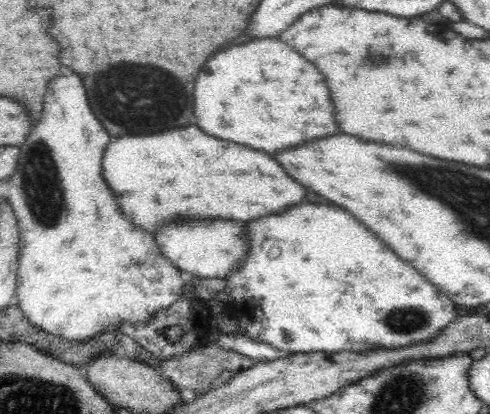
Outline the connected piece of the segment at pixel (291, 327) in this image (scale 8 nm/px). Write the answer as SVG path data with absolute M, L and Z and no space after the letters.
M302 202L294 208L288 208L282 214L272 214L272 216L264 216L258 220L252 220L246 224L246 240L248 240L248 256L244 258L242 266L238 270L234 269L225 279L225 292L228 294L229 300L223 306L225 314L231 318L238 320L240 326L239 334L253 340L254 342L265 342L278 350L293 353L309 353L309 352L342 352L342 350L350 350L350 352L362 352L362 350L370 350L370 348L400 348L400 346L408 346L408 344L416 344L426 342L433 339L452 319L456 318L455 304L444 296L442 292L438 292L424 276L420 276L412 266L404 264L382 240L378 240L362 222L358 222L352 214L348 214L342 208L336 206L326 206L326 204L308 204Z

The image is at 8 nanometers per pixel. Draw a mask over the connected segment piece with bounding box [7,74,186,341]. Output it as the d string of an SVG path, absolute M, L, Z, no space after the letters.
M78 74L56 76L54 80L48 82L41 114L37 116L37 121L33 124L28 138L19 146L20 156L18 156L18 164L14 174L8 179L10 190L7 200L16 215L20 239L15 298L20 309L22 309L22 312L32 325L42 329L42 331L46 331L50 335L56 335L69 341L87 341L109 326L117 333L122 323L145 323L158 311L178 302L182 298L186 286L185 274L162 254L154 240L154 236L142 232L140 228L136 228L134 224L128 222L129 218L120 214L121 208L118 208L114 193L102 176L101 162L103 152L108 148L111 139L108 136L108 132L102 127L102 123L98 121L98 117L92 112L92 107L88 103L88 95L86 95L86 89L84 89L80 76Z

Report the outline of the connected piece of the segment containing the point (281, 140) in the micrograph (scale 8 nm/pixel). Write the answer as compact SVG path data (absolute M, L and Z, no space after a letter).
M276 38L252 40L214 54L198 72L194 86L196 126L220 140L250 146L260 152L288 150L302 142L336 134L334 110L322 74L314 64L302 58L294 48Z

